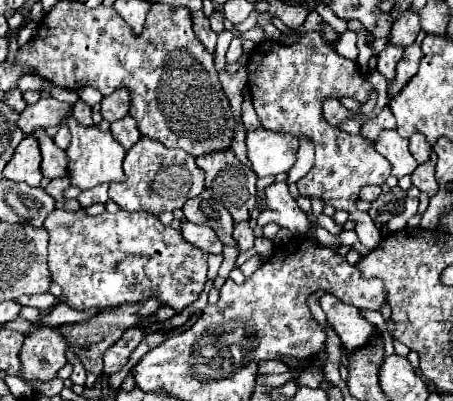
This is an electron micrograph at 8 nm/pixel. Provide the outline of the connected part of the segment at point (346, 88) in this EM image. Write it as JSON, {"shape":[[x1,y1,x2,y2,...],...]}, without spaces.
{"shape":[[306,32,292,46,264,40,258,44,248,62,248,86,252,94,252,104,264,128,274,132,288,132,294,136,308,136,316,146,316,162,312,170,296,182,302,196,322,198,324,204,336,210,350,212,350,220,356,222,356,234,360,242,374,250,380,244,380,230,374,226,368,212,356,208,358,192,366,184,384,184,390,176,390,164,380,156,368,142,360,136,352,136,331,126,322,118,324,98,354,98,358,102,368,102,372,84,360,74,358,64,342,58,334,48,322,40,318,32]]}

